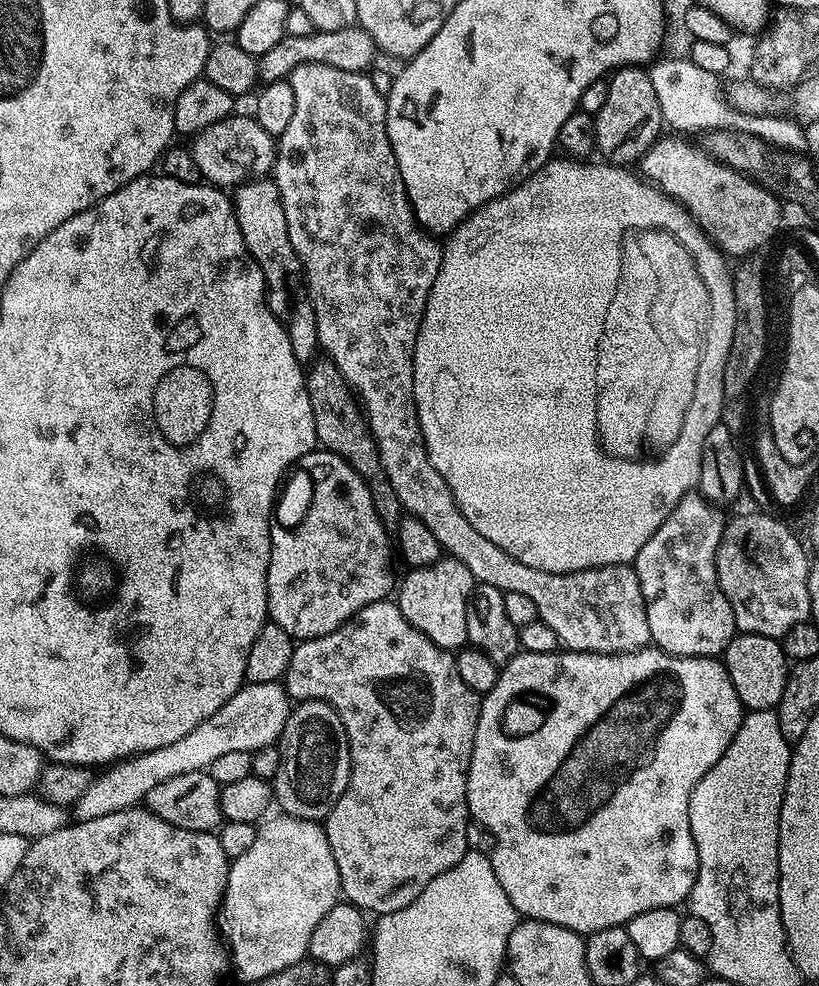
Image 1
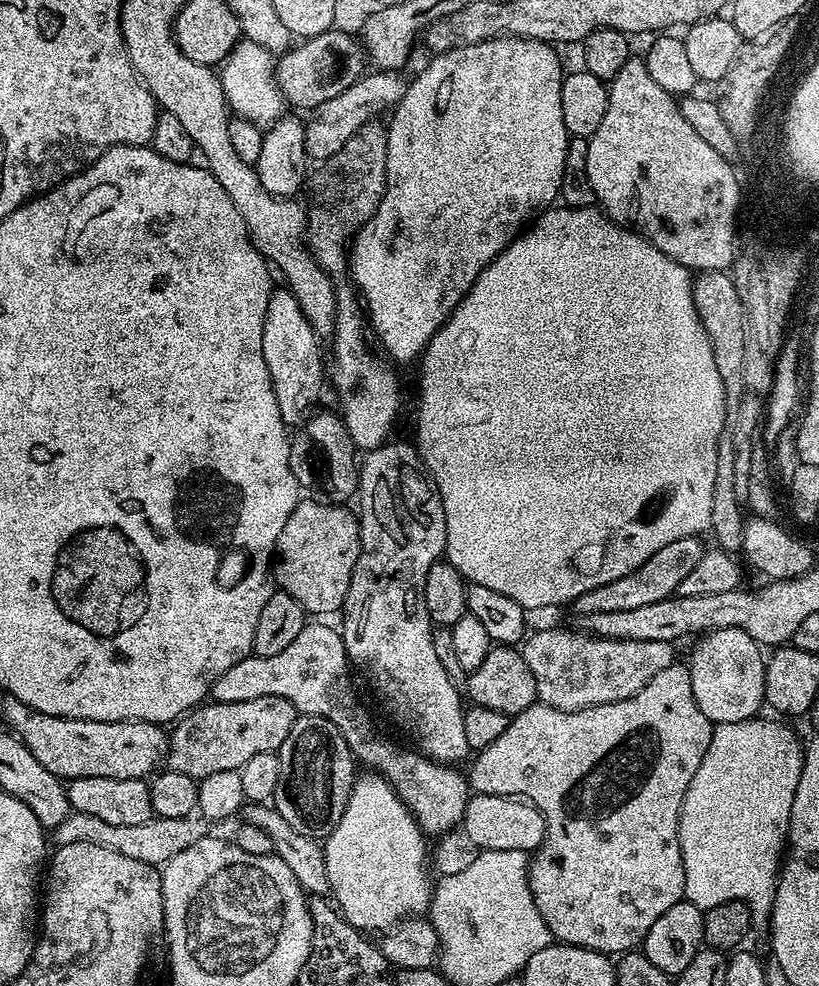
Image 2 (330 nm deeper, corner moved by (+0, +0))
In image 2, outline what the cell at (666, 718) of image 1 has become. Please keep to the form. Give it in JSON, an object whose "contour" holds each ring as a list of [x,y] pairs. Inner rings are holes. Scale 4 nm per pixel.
{"contour":[[[674,662],[666,666],[666,670],[654,674],[654,678],[650,678],[650,682],[646,682],[646,686],[638,690],[638,694],[622,698],[618,702],[590,706],[586,710],[573,712],[563,712],[554,706],[534,703],[511,717],[506,731],[495,742],[490,742],[490,746],[475,753],[471,761],[472,769],[467,769],[466,772],[466,779],[473,793],[523,798],[539,808],[544,816],[545,838],[531,857],[528,865],[528,881],[534,894],[534,904],[538,906],[538,914],[542,914],[546,926],[559,943],[573,944],[579,948],[589,948],[605,954],[631,952],[643,945],[650,926],[654,926],[654,921],[661,914],[666,914],[670,906],[684,899],[684,863],[680,849],[682,798],[686,798],[686,786],[690,786],[690,778],[694,778],[698,766],[702,766],[702,757],[710,746],[713,727],[713,723],[702,714],[694,700],[689,669],[683,663],[680,665],[680,662]]]}

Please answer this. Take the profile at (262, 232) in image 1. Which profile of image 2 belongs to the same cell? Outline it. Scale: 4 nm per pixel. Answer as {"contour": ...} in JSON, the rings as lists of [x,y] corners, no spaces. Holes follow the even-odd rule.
{"contour":[[[277,287],[266,308],[266,322],[262,326],[262,358],[266,358],[266,370],[270,370],[278,410],[289,426],[303,424],[317,411],[320,391],[324,384],[326,388],[326,352],[320,349],[320,344],[322,337],[306,320],[298,298],[287,287]]]}

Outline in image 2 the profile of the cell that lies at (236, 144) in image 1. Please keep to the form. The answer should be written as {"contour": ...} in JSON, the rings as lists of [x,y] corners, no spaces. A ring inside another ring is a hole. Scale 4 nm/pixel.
{"contour":[[[372,70],[360,77],[342,94],[322,102],[319,110],[307,113],[304,129],[306,130],[306,150],[313,161],[327,162],[362,125],[375,121],[379,112],[387,113],[396,107],[396,103],[402,98],[406,87],[405,77],[400,77],[399,71],[385,72],[383,70]]]}

